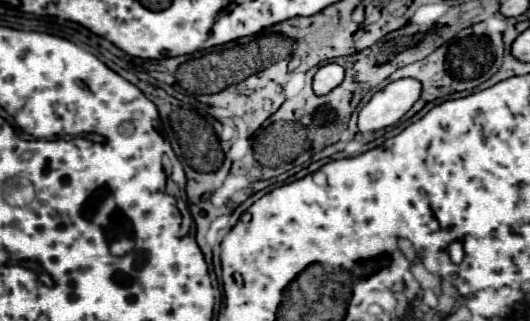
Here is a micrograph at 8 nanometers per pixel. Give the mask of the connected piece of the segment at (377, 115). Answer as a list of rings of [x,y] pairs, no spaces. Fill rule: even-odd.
[[[402,78],[378,90],[358,114],[360,132],[376,132],[396,124],[420,98],[420,90],[422,86],[414,78]]]

